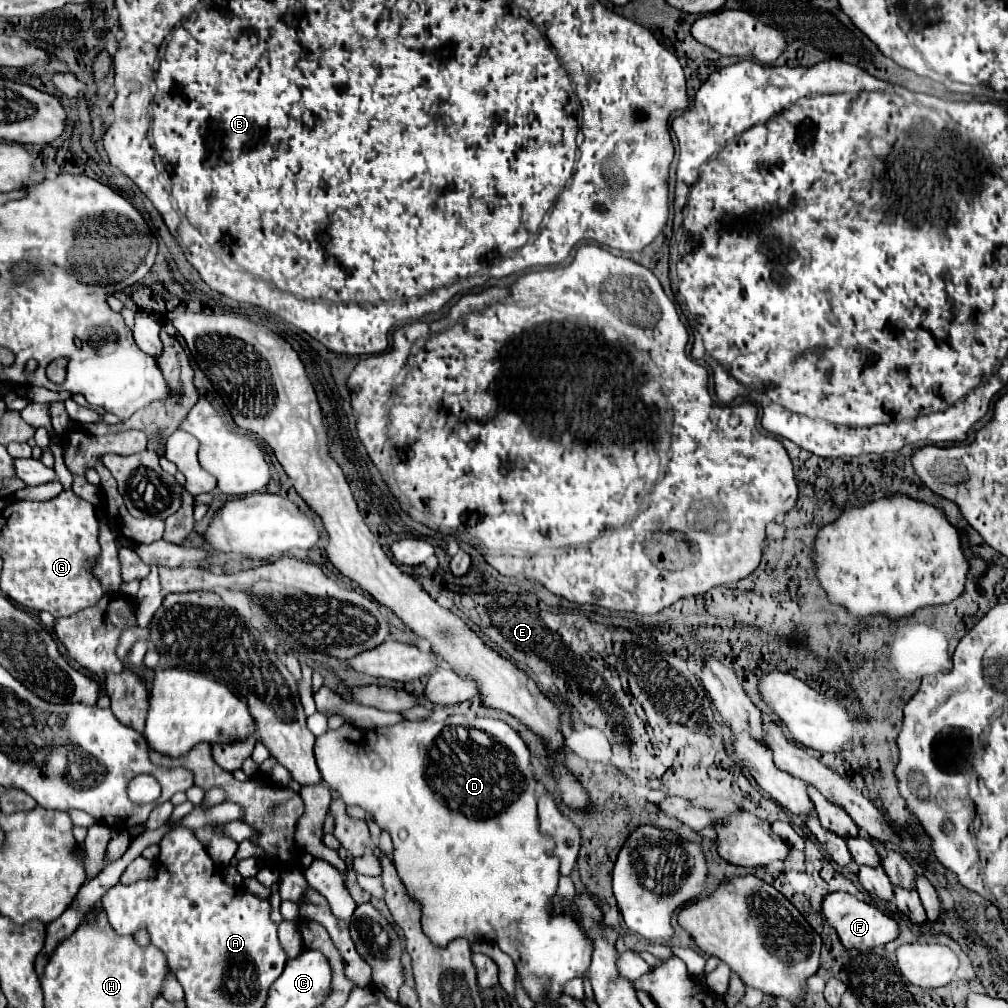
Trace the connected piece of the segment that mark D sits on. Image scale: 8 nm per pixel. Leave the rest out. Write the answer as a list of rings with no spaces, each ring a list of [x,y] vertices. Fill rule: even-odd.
[[[451,715],[445,721],[437,723],[433,719],[425,719],[425,721],[401,721],[389,727],[377,727],[377,729],[361,729],[355,725],[341,725],[335,731],[327,731],[325,735],[315,739],[315,759],[317,759],[317,767],[321,771],[321,779],[329,785],[329,789],[337,791],[339,797],[345,801],[345,805],[357,805],[361,809],[365,809],[373,821],[391,835],[393,841],[393,865],[397,867],[397,873],[401,875],[401,881],[405,883],[405,889],[409,891],[409,895],[413,895],[413,899],[417,899],[417,903],[421,903],[421,925],[425,935],[439,947],[447,947],[453,939],[467,939],[469,943],[475,941],[493,941],[501,947],[501,951],[505,951],[517,971],[519,977],[523,981],[525,991],[529,993],[529,997],[539,1003],[545,1001],[549,1003],[551,999],[557,999],[563,993],[563,985],[569,979],[575,977],[583,977],[583,973],[589,969],[589,959],[593,955],[593,947],[589,947],[589,939],[585,939],[585,931],[581,931],[581,927],[577,927],[577,919],[569,919],[569,917],[553,917],[549,915],[549,907],[551,907],[551,897],[555,895],[557,889],[557,873],[559,873],[559,861],[557,857],[547,855],[549,849],[553,849],[553,839],[541,835],[539,831],[539,819],[537,819],[537,801],[535,801],[535,779],[533,773],[529,773],[529,749],[527,745],[521,741],[521,737],[517,735],[517,731],[513,731],[507,723],[499,721],[499,719],[473,719],[467,721],[463,715]]]

